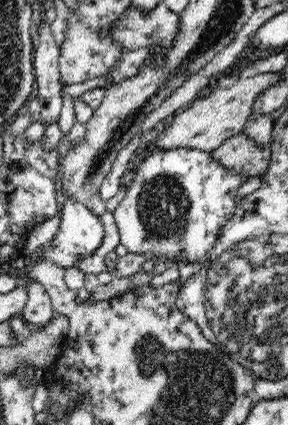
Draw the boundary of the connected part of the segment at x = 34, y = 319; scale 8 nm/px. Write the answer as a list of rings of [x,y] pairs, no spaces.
[[[36,282],[28,284],[28,302],[20,317],[33,330],[43,329],[56,316],[50,296],[44,286]]]

